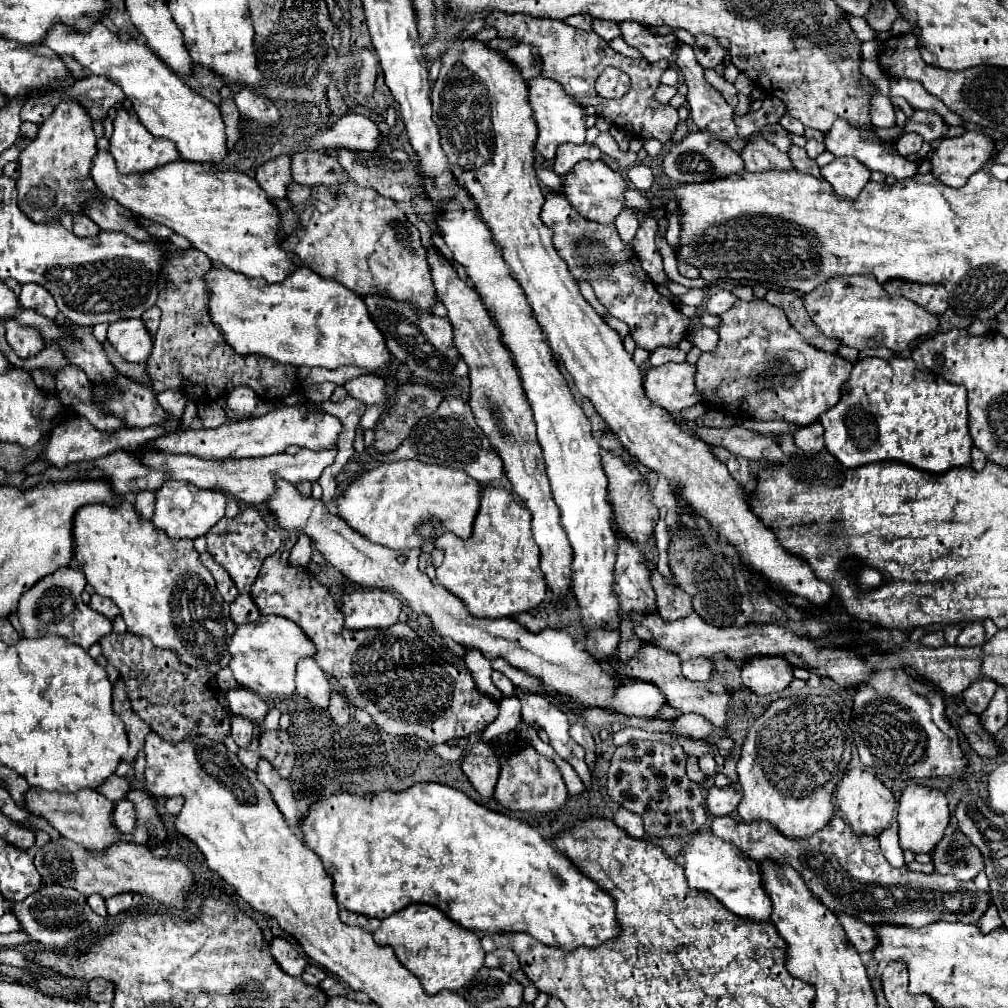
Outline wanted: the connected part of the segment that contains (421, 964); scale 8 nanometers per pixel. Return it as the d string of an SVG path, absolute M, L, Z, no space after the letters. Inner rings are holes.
M411 904L381 922L373 934L379 946L391 946L397 960L421 980L427 994L437 994L441 990L457 992L465 986L481 968L485 950L481 948L481 938L431 904Z

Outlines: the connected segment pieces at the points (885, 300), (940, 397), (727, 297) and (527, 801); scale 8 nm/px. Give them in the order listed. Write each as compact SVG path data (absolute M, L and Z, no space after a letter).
M871 276L837 278L837 282L829 282L827 286L805 294L803 300L813 322L825 336L839 338L841 344L857 350L885 346L899 354L909 350L915 340L933 334L939 326L939 318L935 314L909 298L887 294Z
M863 358L855 362L851 378L845 382L841 400L829 408L819 422L825 428L825 448L845 468L859 468L865 464L885 460L906 463L931 474L943 474L949 468L971 462L971 434L967 414L967 390L957 384L949 384L939 374L923 370L911 358Z
M717 288L709 300L707 300L707 312L709 314L721 314L721 312L727 312L727 308L731 308L733 304L737 302L737 296L729 290L723 290L723 288Z
M519 742L519 752L501 762L499 782L495 786L495 800L509 810L529 810L529 812L553 812L565 804L567 788L557 770L557 766L535 752L529 744Z

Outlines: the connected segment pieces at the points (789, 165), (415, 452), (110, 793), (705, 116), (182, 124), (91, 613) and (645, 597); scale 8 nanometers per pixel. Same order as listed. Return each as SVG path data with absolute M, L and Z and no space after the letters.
M755 138L755 142L751 142L751 146L747 146L747 150L741 152L741 156L749 172L793 170L793 162L787 154L779 154L775 146L771 146L769 142L759 142L759 138Z
M455 396L443 398L439 408L427 416L421 418L417 426L413 426L411 436L395 450L389 454L379 454L383 462L393 462L393 460L419 460L425 464L439 464L439 466L453 466L455 470L467 472L471 478L487 484L491 480L503 478L503 460L497 454L497 450L489 444L487 436L483 430L475 424L473 412L467 402Z
M119 776L107 778L107 780L97 788L99 794L107 796L107 798L113 800L113 802L119 802L121 798L125 798L125 792L127 792L127 790L129 790L127 780L125 780L125 778L119 778Z
M677 42L675 52L677 52L677 56L675 56L677 60L675 60L675 62L677 62L677 66L679 66L681 74L683 74L683 80L685 80L687 88L689 88L687 104L689 104L689 108L691 108L691 118L693 118L693 122L697 124L697 128L707 130L707 132L719 136L721 140L727 140L727 142L733 140L733 138L737 136L735 110L725 102L725 98L721 96L721 92L715 90L715 88L703 78L703 68L701 68L699 62L695 60L695 54L693 54L691 46L687 46L685 42Z
M97 20L89 32L71 30L69 26L57 22L49 28L43 46L51 48L57 56L71 56L83 68L95 76L103 76L115 82L125 96L131 100L141 124L159 138L173 140L183 160L193 162L219 162L227 154L225 146L225 124L221 112L215 104L193 92L179 76L175 76L161 58L157 58L143 42L133 38L123 38L111 32L105 22Z
M61 566L53 574L41 578L33 588L29 588L17 606L19 622L23 628L23 636L27 638L39 638L45 634L57 634L71 638L75 644L79 644L83 650L89 650L91 644L99 642L105 634L111 632L111 620L103 618L89 606L83 606L81 592L85 588L85 576L79 568L73 566Z
M619 538L617 564L615 564L615 588L613 590L621 598L621 610L625 610L625 614L621 616L621 638L637 638L633 632L631 612L657 614L657 596L655 596L649 576L651 574L647 574L647 566L643 566L643 562L639 562L639 552L635 550L635 546L631 546L631 542L623 542L623 538Z

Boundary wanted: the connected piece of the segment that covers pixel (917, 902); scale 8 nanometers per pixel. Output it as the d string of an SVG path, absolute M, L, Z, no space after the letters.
M731 816L715 818L711 832L725 842L735 844L757 862L771 858L793 866L829 910L843 910L843 914L857 916L867 924L899 922L905 926L923 926L925 922L935 922L939 918L975 924L991 906L991 896L979 890L971 880L963 882L951 874L923 874L907 868L893 868L885 860L875 836L851 834L839 816L833 816L823 830L803 842L783 838L777 830L771 830L767 822L743 826L743 822Z

